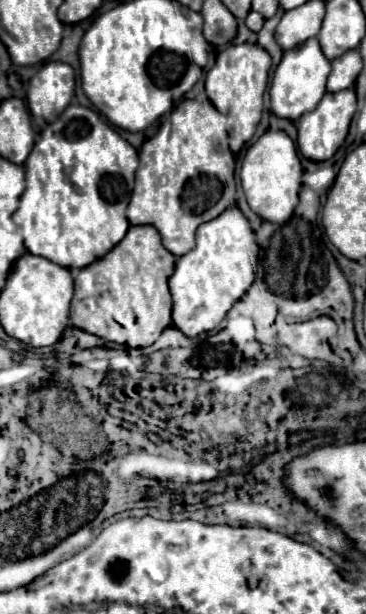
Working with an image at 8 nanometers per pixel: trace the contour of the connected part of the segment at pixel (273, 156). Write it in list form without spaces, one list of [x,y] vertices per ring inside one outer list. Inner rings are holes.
[[[269,130],[253,146],[249,146],[239,176],[247,204],[257,216],[273,224],[283,224],[292,218],[295,206],[299,202],[303,168],[297,156],[297,148],[285,132]]]

